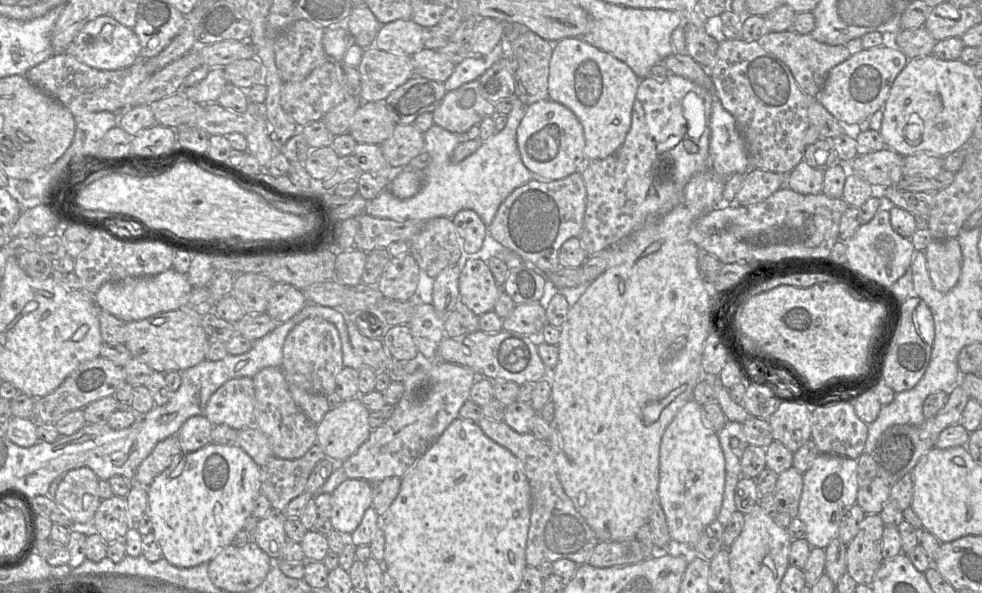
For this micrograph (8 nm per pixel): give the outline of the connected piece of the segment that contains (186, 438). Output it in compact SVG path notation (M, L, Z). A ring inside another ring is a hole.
M197 415L187 419L176 433L183 453L196 451L210 443L214 425L204 416Z

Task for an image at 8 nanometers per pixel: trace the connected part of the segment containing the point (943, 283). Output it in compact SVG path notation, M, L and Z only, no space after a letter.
M957 238L933 239L925 249L928 272L934 288L949 292L958 282L962 251Z

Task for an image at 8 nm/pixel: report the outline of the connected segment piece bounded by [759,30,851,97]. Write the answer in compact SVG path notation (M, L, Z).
M793 30L770 32L759 42L766 51L777 56L788 66L800 89L812 97L818 97L829 72L851 56L846 45L821 43L810 34L799 34Z

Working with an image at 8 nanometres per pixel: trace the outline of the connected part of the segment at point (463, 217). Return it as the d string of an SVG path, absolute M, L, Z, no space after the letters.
M463 209L455 214L452 221L461 240L461 247L467 253L476 253L488 233L488 226L473 210Z

